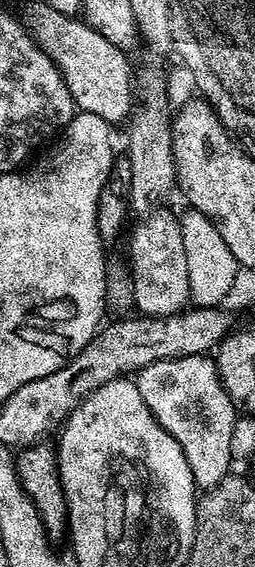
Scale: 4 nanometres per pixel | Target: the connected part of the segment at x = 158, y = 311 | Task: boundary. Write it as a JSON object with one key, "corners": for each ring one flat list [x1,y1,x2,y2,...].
{"corners":[[154,210,143,215,130,236,130,276,134,279,134,304,143,316,175,316,190,300,188,278,188,241,183,238,179,217,170,212]]}

